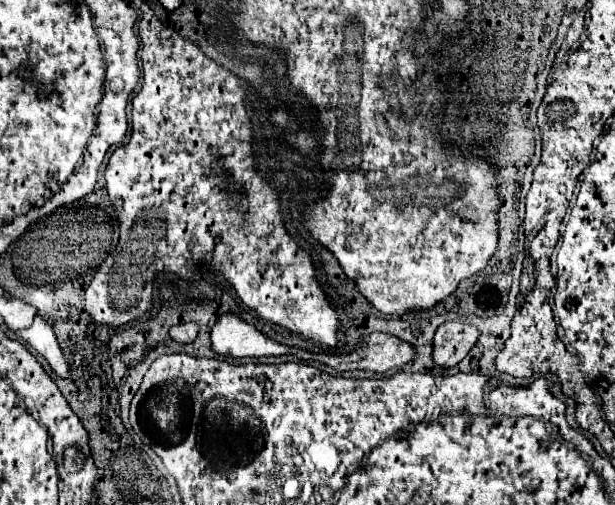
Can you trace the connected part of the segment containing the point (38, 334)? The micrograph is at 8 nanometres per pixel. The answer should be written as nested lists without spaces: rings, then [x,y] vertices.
[[[37,316],[31,324],[31,328],[27,330],[19,330],[17,332],[21,336],[21,340],[25,340],[29,346],[33,346],[41,356],[45,356],[45,360],[49,362],[49,366],[53,368],[53,372],[63,378],[63,380],[73,380],[71,378],[71,366],[65,360],[59,344],[57,344],[57,336],[51,328],[51,324],[47,324],[41,316]]]

